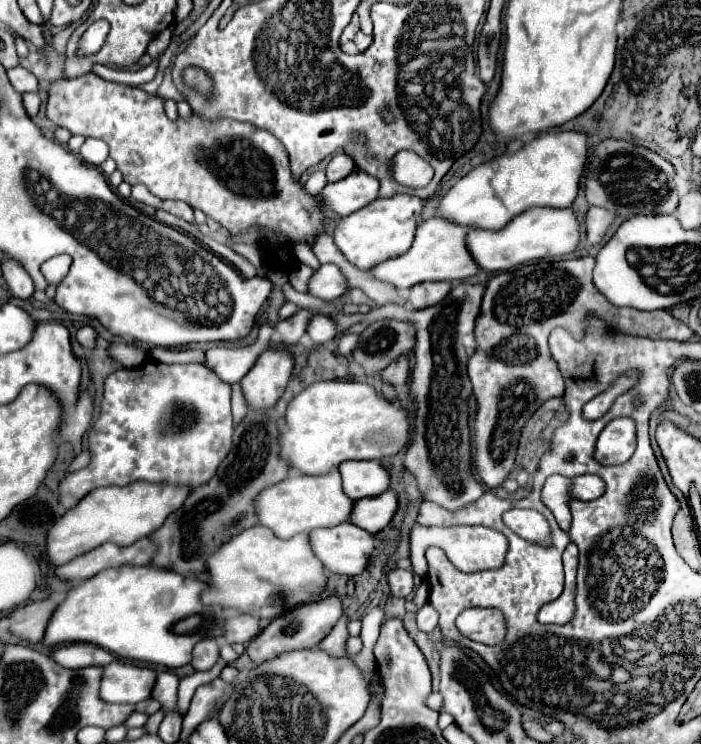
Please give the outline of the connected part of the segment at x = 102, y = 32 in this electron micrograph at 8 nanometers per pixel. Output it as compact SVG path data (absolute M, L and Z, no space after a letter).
M95 21L89 25L89 29L83 33L79 41L79 55L87 55L98 52L105 43L109 31L107 21Z

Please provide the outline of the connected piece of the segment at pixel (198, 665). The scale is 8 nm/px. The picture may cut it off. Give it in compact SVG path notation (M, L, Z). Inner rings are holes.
M201 639L195 647L193 647L193 661L191 665L197 671L205 671L211 669L219 659L219 647L215 639Z

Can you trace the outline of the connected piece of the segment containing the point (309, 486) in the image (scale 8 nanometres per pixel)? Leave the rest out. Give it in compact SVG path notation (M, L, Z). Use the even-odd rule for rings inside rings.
M337 469L311 477L311 475L291 475L281 483L263 489L255 497L255 513L261 525L269 527L277 537L293 537L297 533L309 533L317 527L335 527L349 519L353 499L345 497L341 489L341 475Z

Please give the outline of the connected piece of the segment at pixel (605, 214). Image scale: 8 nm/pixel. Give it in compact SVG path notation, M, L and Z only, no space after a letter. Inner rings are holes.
M589 207L587 215L585 215L585 237L589 245L597 245L601 243L601 239L605 237L609 225L613 223L613 213L609 213L607 209L601 207Z

